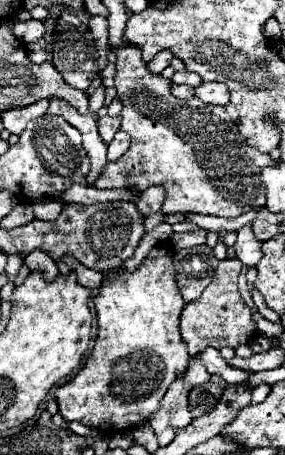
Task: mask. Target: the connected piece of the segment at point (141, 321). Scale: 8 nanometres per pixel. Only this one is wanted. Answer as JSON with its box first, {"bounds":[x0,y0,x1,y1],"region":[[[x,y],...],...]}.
{"bounds":[55,244,189,434],"region":[[[169,244],[165,248],[155,246],[135,272],[107,278],[99,286],[97,296],[93,298],[99,320],[99,334],[93,352],[87,358],[83,370],[55,390],[59,412],[67,424],[79,422],[105,434],[133,430],[149,420],[151,412],[159,408],[159,400],[163,398],[167,388],[175,382],[175,376],[179,376],[179,372],[185,372],[189,354],[179,334],[179,314],[185,302],[175,284],[175,268],[171,256],[173,248]]]}

